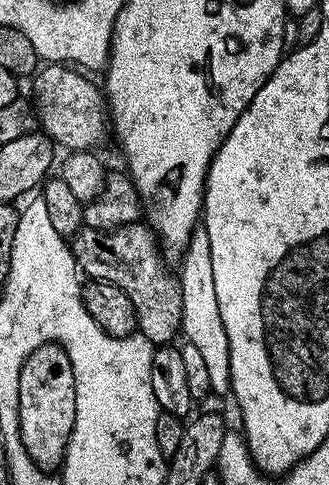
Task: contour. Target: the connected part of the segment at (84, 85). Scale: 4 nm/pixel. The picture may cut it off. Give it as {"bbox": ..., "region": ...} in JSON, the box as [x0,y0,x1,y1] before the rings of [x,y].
{"bbox":[31,62,109,151],"region":[[[49,62],[42,65],[32,77],[31,104],[34,113],[39,116],[39,120],[43,126],[42,131],[47,135],[58,147],[62,146],[66,151],[92,151],[97,148],[106,136],[109,136],[109,109],[106,105],[106,97],[102,89],[85,78],[84,73],[70,65],[61,62]]]}

